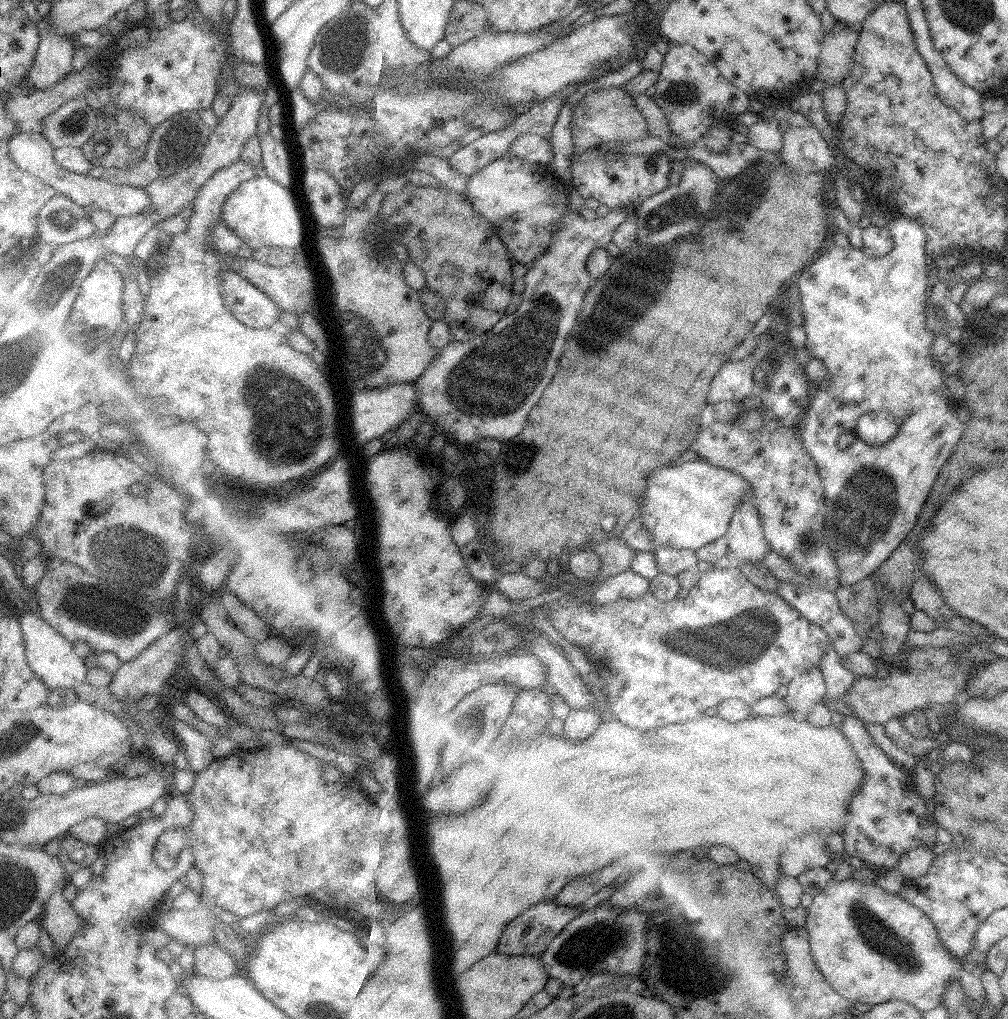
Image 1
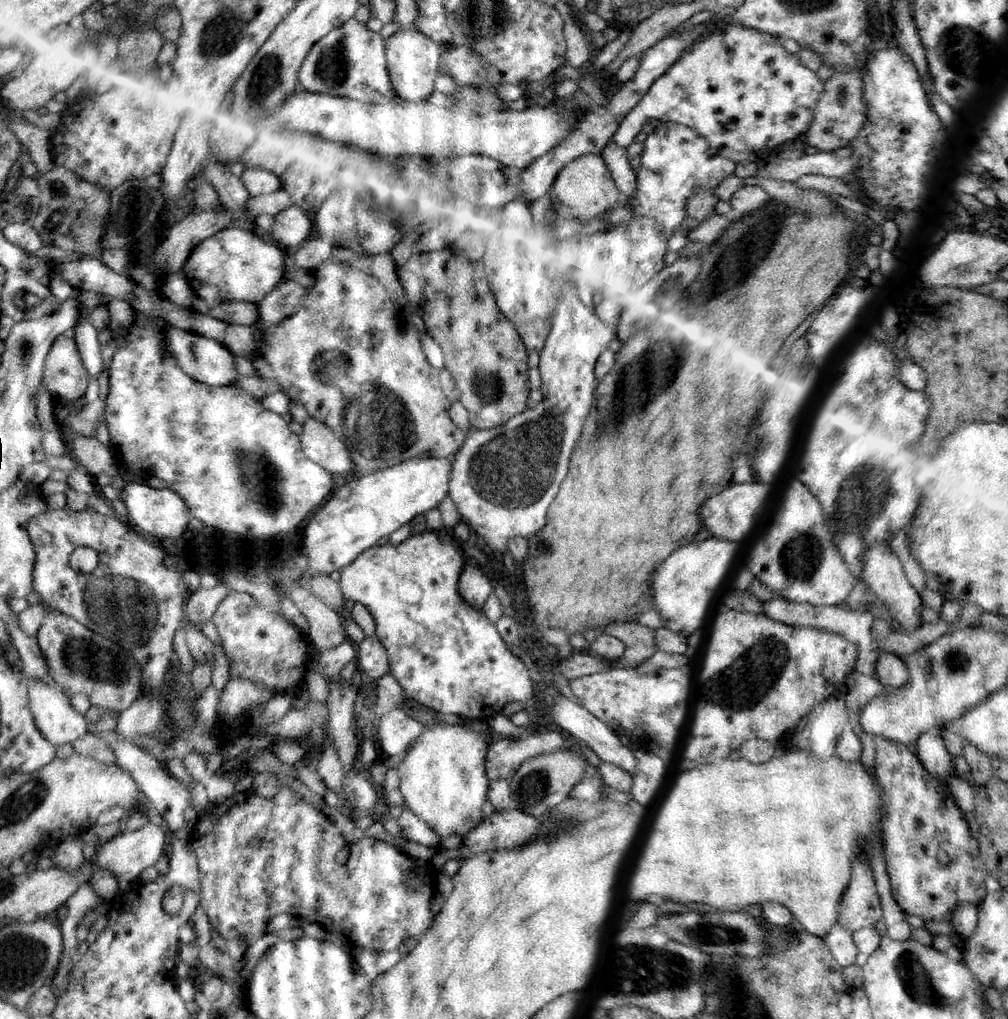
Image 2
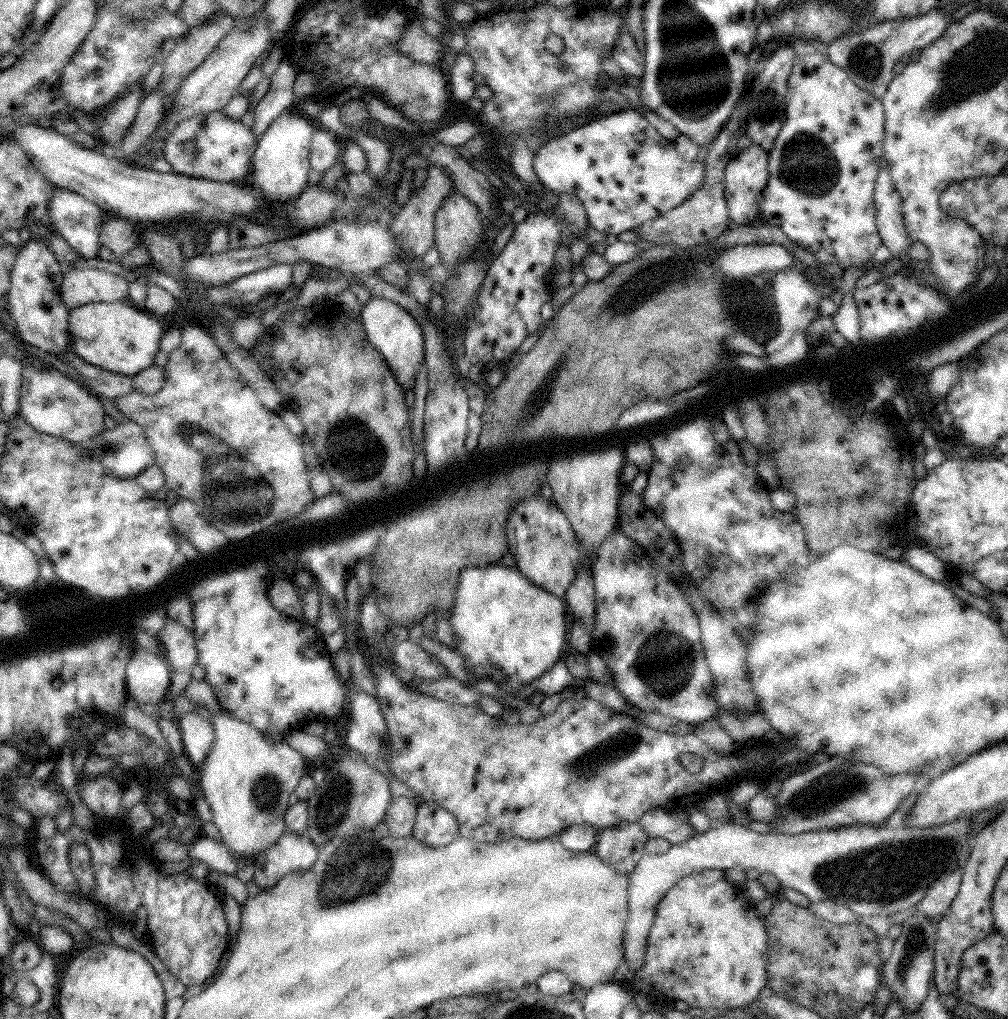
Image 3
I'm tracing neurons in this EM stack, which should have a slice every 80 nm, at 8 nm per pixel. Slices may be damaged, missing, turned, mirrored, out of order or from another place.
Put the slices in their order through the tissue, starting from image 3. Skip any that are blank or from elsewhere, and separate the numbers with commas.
3, 2, 1

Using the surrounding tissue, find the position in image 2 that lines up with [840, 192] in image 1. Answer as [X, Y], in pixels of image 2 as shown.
[849, 236]

